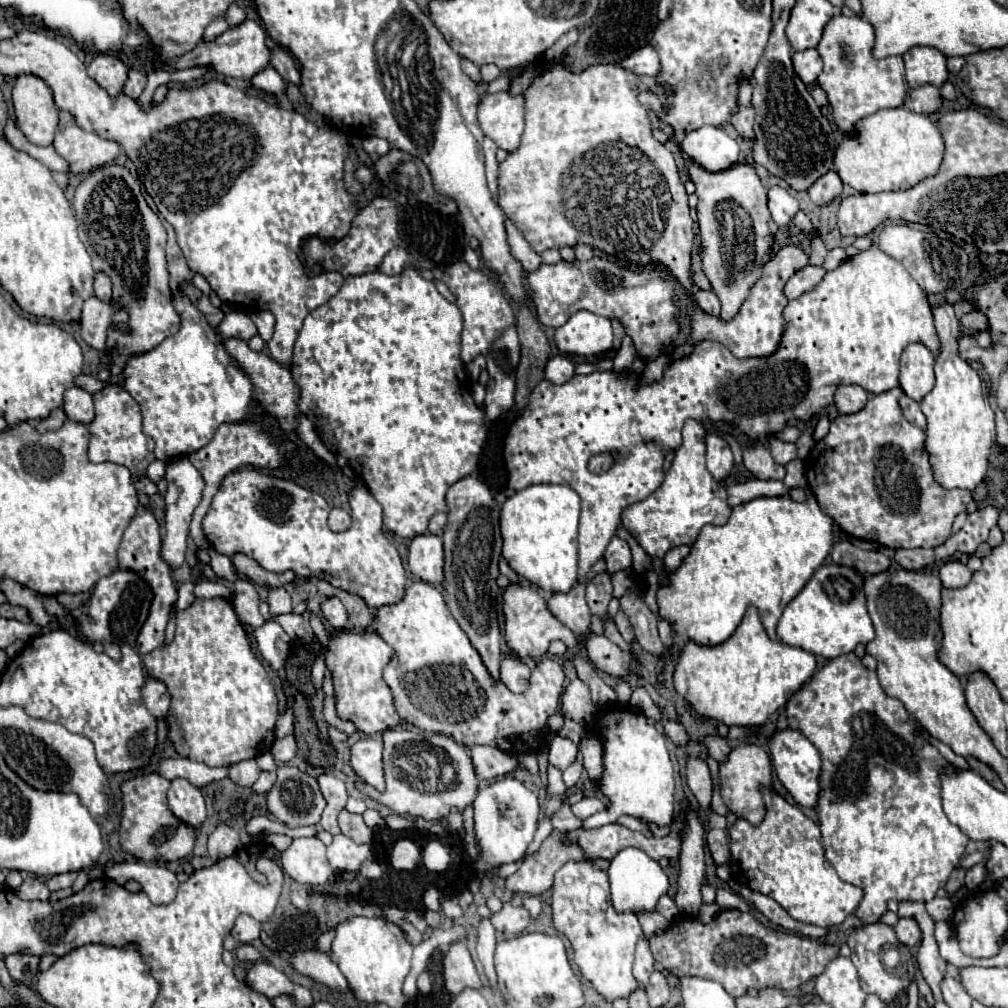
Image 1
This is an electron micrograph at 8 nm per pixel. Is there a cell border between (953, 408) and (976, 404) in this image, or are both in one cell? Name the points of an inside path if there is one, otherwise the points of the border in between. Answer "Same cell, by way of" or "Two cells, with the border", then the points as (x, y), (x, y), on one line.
Same cell, by way of (965, 406)

